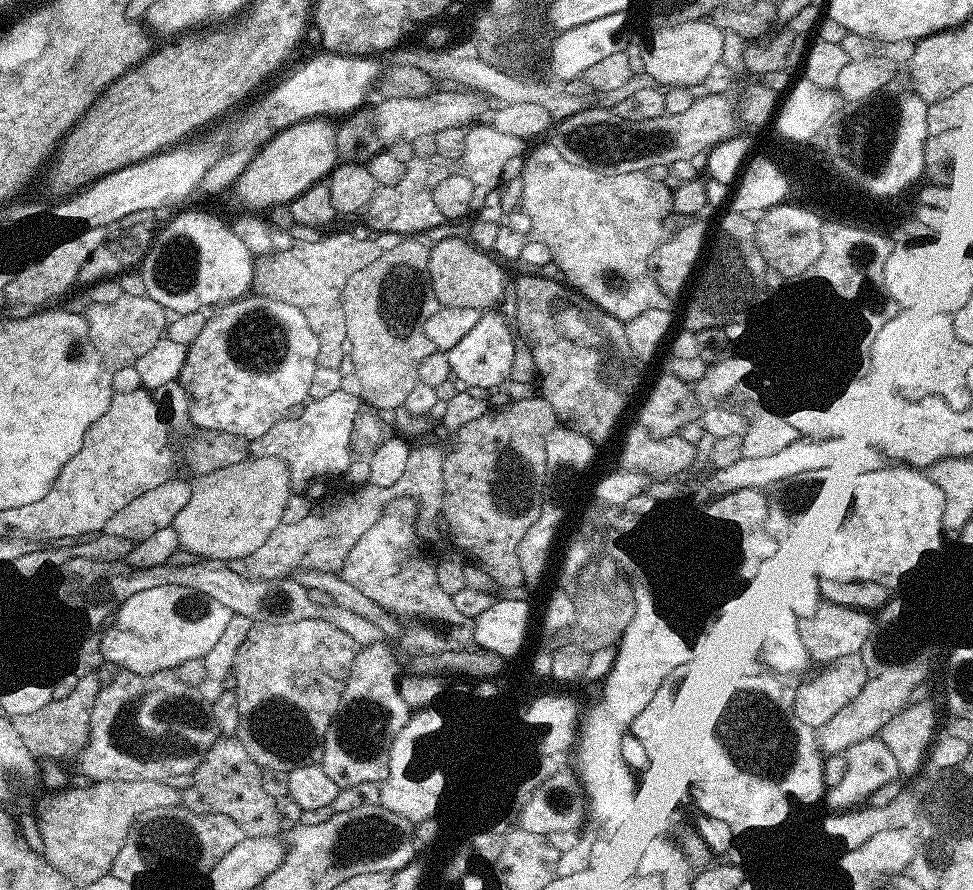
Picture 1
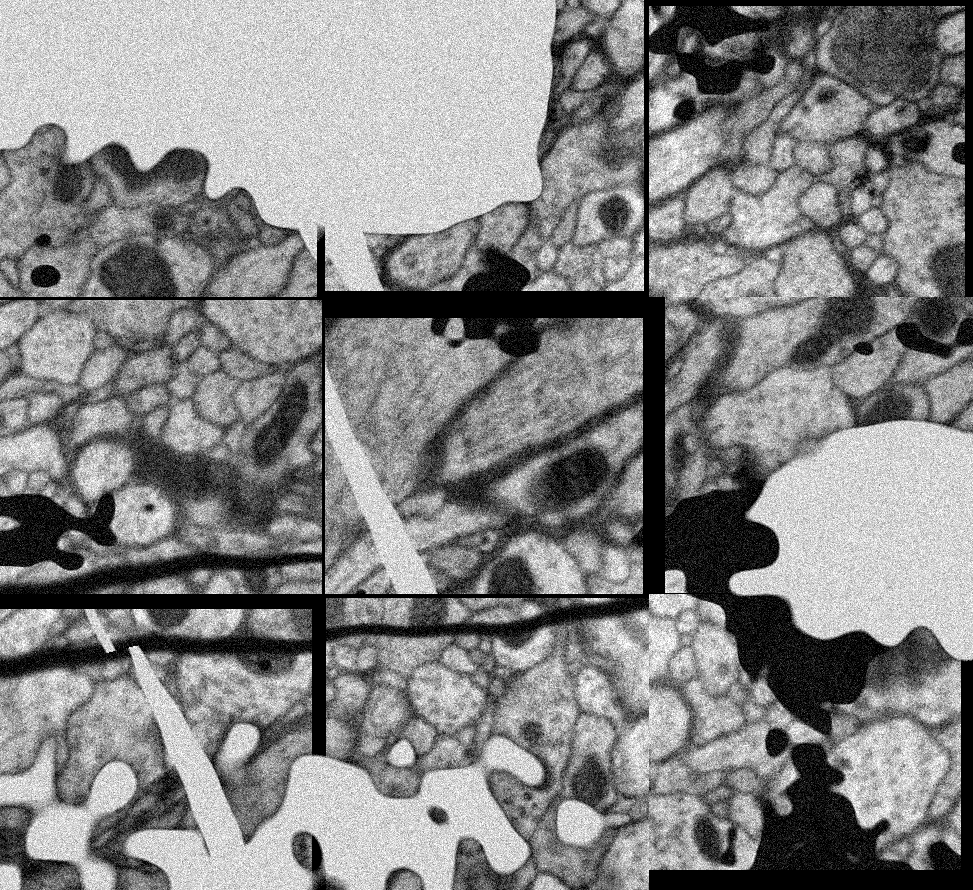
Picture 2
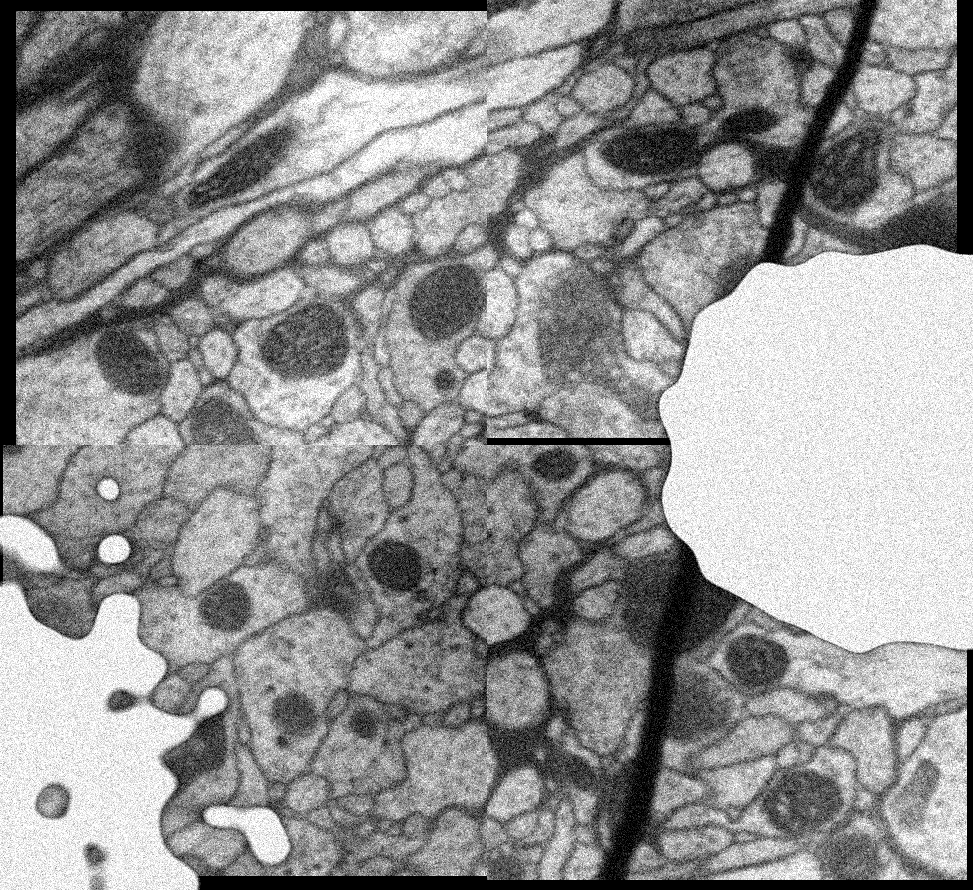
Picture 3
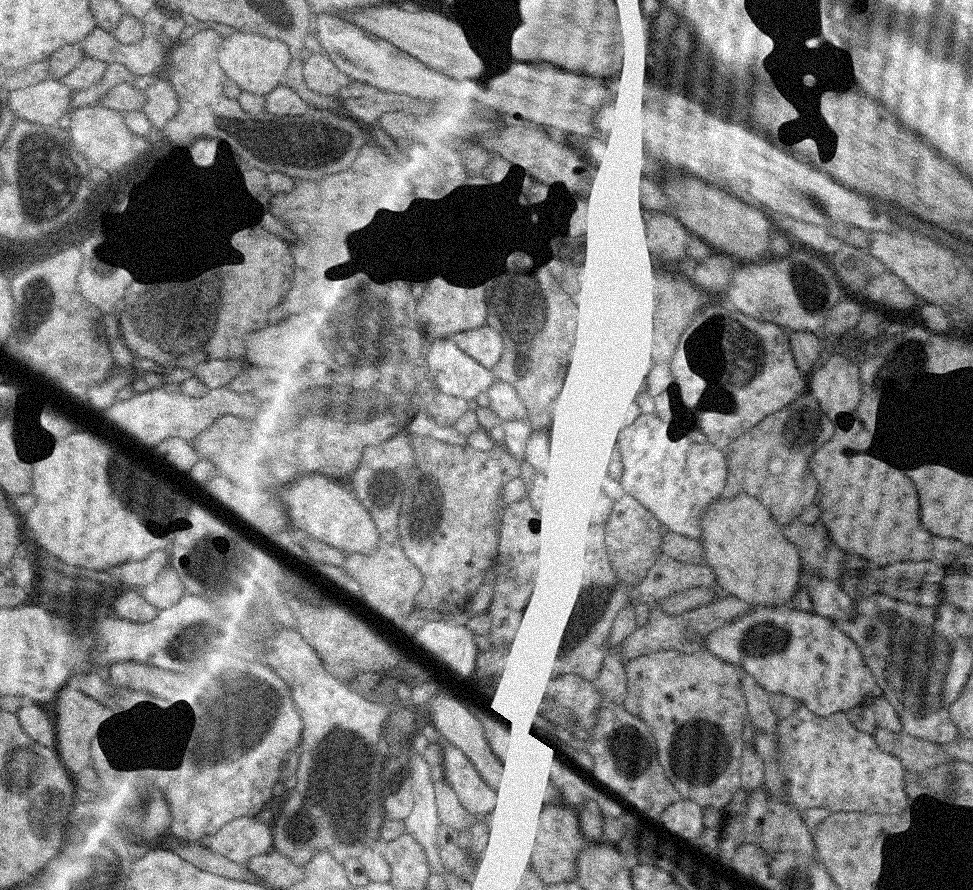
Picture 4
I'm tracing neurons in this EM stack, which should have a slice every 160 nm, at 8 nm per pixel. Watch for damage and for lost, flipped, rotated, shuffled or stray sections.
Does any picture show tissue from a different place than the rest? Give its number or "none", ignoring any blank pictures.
none

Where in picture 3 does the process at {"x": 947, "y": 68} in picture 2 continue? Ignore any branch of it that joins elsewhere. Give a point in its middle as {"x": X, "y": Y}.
{"x": 603, "y": 93}

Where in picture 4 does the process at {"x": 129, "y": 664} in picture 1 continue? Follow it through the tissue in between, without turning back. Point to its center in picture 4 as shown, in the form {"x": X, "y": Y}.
{"x": 798, "y": 654}

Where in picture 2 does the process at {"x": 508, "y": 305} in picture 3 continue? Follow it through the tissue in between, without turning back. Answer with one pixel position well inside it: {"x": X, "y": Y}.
{"x": 812, "y": 276}

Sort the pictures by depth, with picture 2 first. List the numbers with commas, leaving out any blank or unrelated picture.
2, 1, 4, 3

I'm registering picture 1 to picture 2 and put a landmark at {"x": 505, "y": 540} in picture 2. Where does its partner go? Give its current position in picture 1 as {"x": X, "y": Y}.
{"x": 165, "y": 214}

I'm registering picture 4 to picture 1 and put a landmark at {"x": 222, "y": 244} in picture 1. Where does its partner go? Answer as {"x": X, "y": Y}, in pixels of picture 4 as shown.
{"x": 767, "y": 264}

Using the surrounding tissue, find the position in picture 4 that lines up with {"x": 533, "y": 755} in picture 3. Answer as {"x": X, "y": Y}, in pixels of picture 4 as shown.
{"x": 453, "y": 738}

